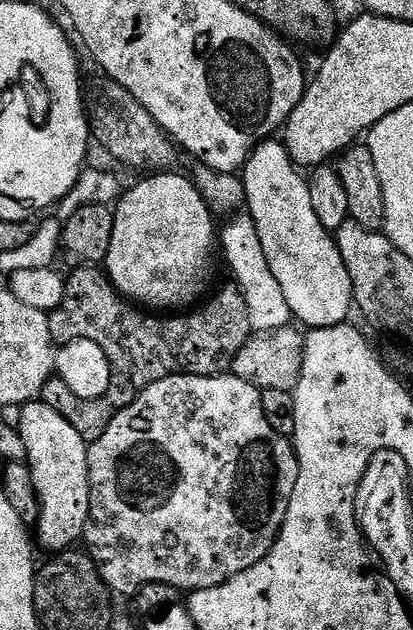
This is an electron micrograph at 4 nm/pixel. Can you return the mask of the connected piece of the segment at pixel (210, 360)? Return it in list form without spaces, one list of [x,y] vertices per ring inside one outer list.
[[[80,265],[75,270],[72,276],[67,276],[62,305],[58,305],[58,309],[48,315],[50,333],[53,340],[60,345],[72,343],[76,339],[89,339],[98,344],[110,361],[112,380],[102,397],[53,398],[51,405],[58,413],[62,413],[62,417],[66,417],[66,421],[70,421],[70,425],[74,425],[74,429],[78,429],[78,433],[89,445],[98,441],[98,437],[106,433],[116,414],[130,406],[150,385],[171,375],[222,375],[231,372],[234,357],[238,357],[242,345],[246,345],[246,341],[254,334],[250,325],[250,309],[246,309],[246,297],[242,297],[240,288],[235,285],[222,288],[216,296],[213,294],[207,300],[209,303],[205,307],[197,306],[187,313],[149,313],[125,299],[99,266]]]

